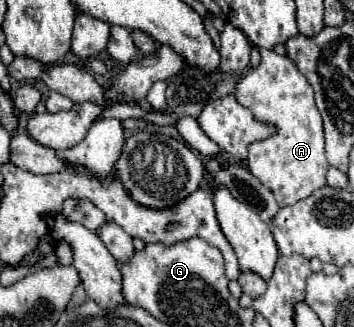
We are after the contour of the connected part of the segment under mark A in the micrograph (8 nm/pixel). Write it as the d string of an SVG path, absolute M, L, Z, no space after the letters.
M258 47L258 51L262 57L260 65L256 69L250 69L246 77L240 79L240 83L234 89L234 97L242 107L252 111L256 121L274 127L274 133L268 139L254 141L248 145L246 161L248 161L250 173L254 173L254 177L258 177L274 193L278 205L284 207L306 199L310 193L314 193L314 189L320 189L322 185L326 185L328 161L324 155L324 129L322 129L322 117L314 103L312 85L306 81L306 77L302 77L302 73L298 73L296 65L286 55L276 55L270 49Z

